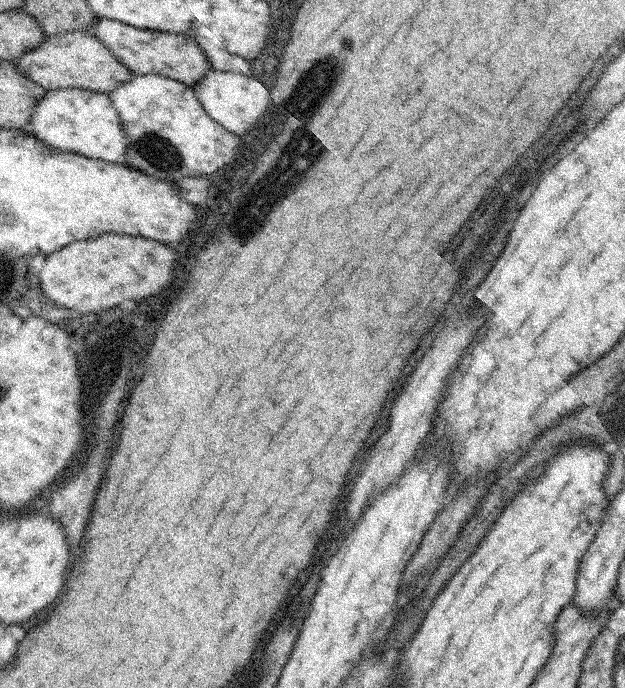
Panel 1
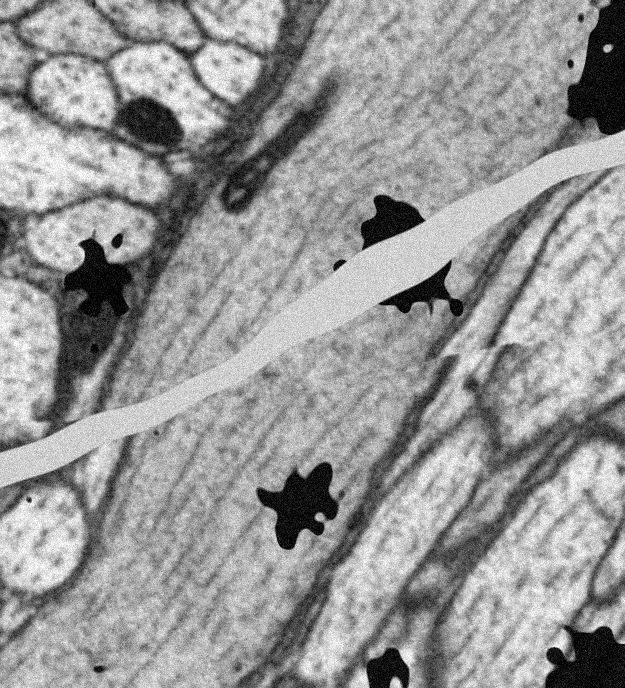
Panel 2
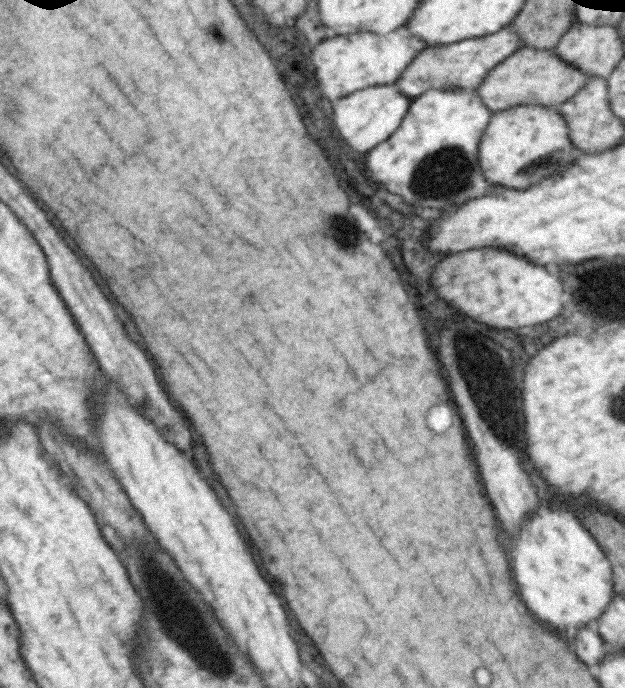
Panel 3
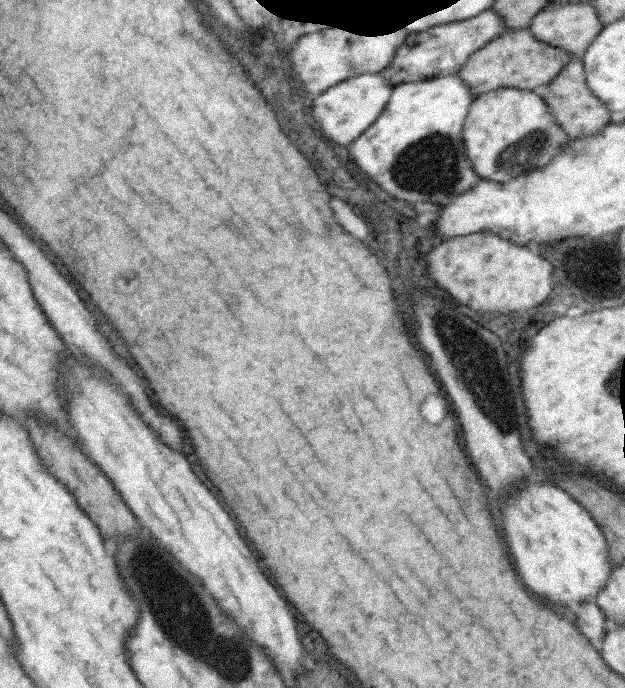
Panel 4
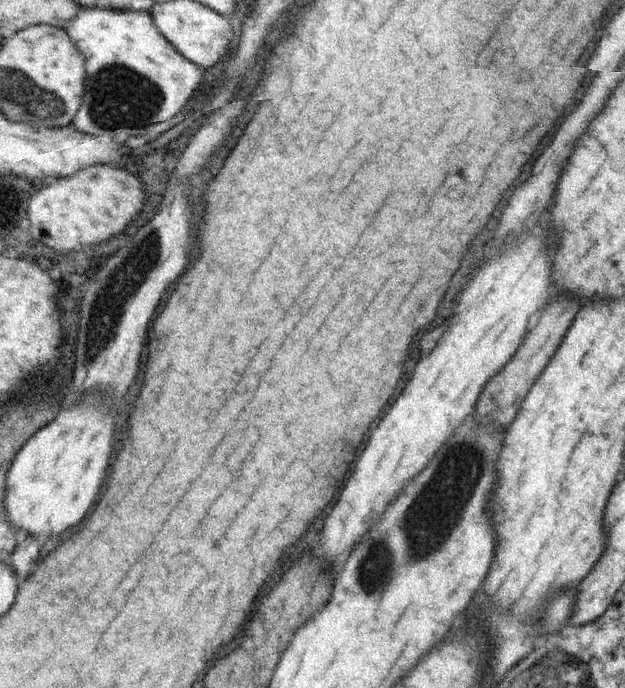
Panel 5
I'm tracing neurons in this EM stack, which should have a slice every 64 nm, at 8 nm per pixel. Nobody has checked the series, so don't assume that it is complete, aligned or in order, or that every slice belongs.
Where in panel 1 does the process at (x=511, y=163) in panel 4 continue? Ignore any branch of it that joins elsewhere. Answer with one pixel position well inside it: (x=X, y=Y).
(x=79, y=122)

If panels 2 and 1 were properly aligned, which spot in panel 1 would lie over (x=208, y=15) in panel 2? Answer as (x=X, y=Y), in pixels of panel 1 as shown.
(x=202, y=41)

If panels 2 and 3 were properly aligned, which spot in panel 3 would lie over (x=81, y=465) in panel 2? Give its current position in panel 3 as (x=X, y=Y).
(x=528, y=502)

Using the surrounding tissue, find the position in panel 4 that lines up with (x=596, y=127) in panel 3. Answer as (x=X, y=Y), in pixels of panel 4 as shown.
(x=571, y=109)

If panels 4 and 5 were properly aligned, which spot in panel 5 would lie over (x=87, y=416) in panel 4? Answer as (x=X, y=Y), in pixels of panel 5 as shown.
(x=508, y=319)

